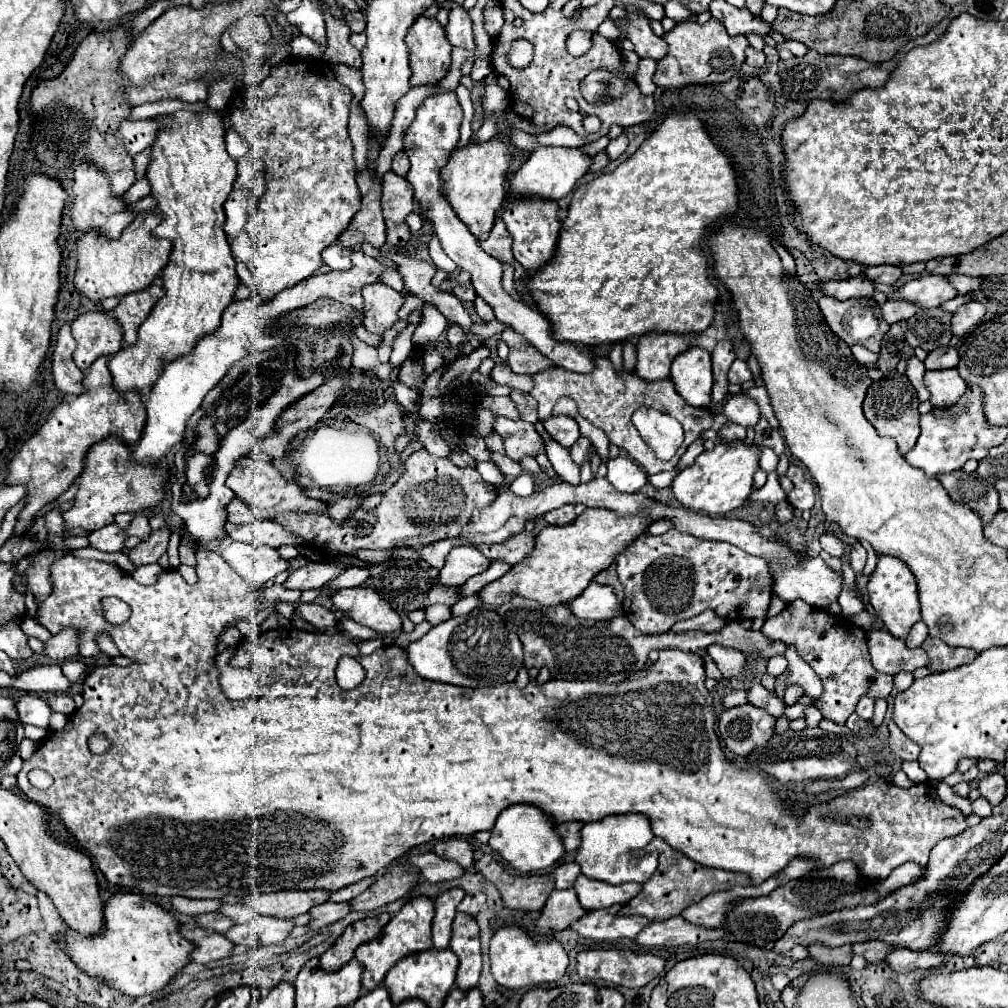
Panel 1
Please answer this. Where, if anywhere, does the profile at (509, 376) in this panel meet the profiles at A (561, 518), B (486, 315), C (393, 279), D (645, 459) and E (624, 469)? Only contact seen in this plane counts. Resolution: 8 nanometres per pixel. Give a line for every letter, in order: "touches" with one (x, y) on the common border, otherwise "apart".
A: apart
B: apart
C: apart
D: touches (533, 383)
E: apart

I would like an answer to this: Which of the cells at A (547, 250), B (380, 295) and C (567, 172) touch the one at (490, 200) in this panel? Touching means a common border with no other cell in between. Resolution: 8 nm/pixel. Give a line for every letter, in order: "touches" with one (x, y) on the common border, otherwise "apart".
A: touches (501, 207)
B: apart
C: touches (507, 186)

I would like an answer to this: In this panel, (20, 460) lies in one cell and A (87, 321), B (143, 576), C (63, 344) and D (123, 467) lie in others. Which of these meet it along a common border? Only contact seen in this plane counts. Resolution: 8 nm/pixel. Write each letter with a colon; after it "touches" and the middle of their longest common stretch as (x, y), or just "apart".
A: touches (95, 361)
B: apart
C: touches (82, 387)
D: touches (93, 445)

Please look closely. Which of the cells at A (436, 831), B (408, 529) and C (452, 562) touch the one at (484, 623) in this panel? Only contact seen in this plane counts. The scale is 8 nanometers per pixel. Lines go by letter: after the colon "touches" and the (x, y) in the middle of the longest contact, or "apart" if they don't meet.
A: touches (449, 683)
B: apart
C: apart

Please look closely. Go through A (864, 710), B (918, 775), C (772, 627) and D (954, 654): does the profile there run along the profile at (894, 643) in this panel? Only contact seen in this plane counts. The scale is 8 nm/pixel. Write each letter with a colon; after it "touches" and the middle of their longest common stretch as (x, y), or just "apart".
A: apart
B: apart
C: touches (871, 661)
D: touches (927, 654)

